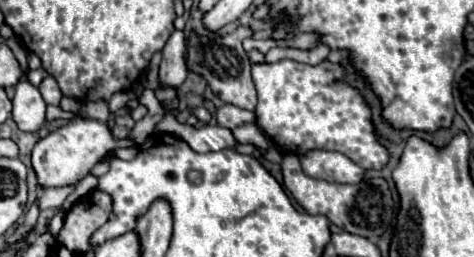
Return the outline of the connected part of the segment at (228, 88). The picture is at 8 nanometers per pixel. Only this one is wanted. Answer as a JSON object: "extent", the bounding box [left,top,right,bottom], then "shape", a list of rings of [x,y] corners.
{"extent":[187,27,257,111],"shape":[[[239,27],[235,33],[225,37],[213,37],[213,33],[191,35],[191,47],[187,57],[187,67],[193,71],[197,69],[207,79],[209,87],[219,99],[247,111],[253,111],[257,105],[257,91],[251,81],[251,61],[247,59],[245,49],[241,47],[241,41],[251,35],[253,35],[251,27]]]}

